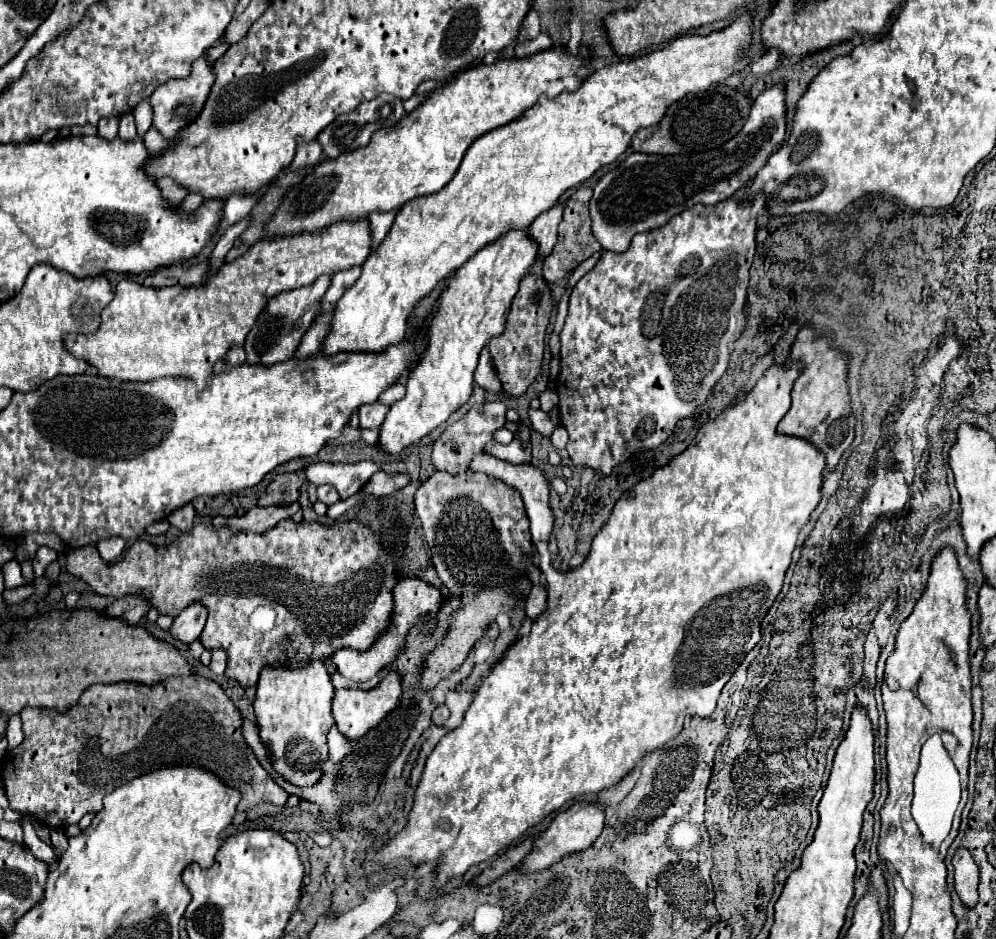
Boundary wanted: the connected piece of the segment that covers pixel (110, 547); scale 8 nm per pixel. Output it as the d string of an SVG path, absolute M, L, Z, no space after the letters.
M118 536L108 538L108 540L100 540L96 544L96 548L98 548L104 562L114 562L124 552L124 546L126 546L126 542L122 538L118 538Z

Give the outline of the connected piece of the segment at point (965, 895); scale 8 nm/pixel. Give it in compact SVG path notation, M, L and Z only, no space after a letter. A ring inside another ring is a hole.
M958 848L958 852L952 858L954 864L954 886L960 896L960 900L966 906L976 906L978 902L978 882L980 882L980 868L974 862L972 854L966 848Z

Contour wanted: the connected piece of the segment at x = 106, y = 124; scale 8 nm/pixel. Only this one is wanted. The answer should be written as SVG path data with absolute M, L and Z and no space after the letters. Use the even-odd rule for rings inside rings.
M102 119L98 122L98 134L104 140L114 140L118 136L118 119Z

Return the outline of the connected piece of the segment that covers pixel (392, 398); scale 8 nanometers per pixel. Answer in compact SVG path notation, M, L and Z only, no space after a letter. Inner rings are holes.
M396 382L396 384L392 384L390 388L386 388L380 396L378 396L378 402L382 402L382 404L391 406L394 402L398 402L400 398L404 398L404 384L402 382Z

